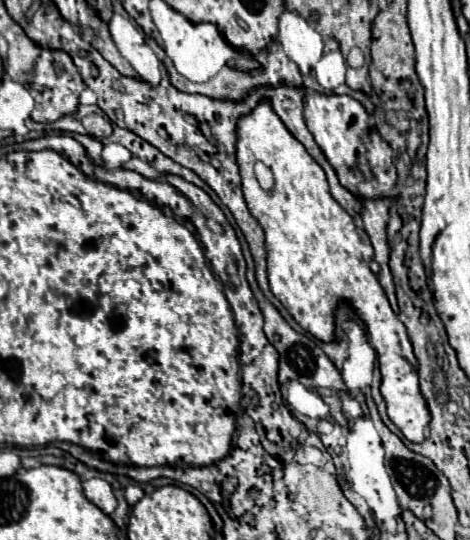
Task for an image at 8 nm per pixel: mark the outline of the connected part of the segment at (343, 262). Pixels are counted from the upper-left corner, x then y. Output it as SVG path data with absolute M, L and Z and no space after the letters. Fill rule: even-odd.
M267 101L259 103L253 113L241 117L237 127L237 163L243 177L243 195L251 215L261 223L265 231L265 247L267 247L267 271L269 271L269 287L271 293L283 303L289 315L313 337L321 339L323 343L335 341L335 313L341 303L349 303L355 315L365 323L369 341L377 353L379 371L381 371L381 395L387 403L387 415L401 429L401 433L411 443L423 443L429 433L431 411L419 387L419 373L417 373L417 357L413 353L413 345L409 341L405 325L399 321L397 313L393 313L389 299L371 271L373 261L373 245L363 227L359 227L353 217L331 197L329 185L325 179L325 171L313 161L313 157L305 151L305 147L285 129L281 119L273 113ZM255 163L265 163L275 175L275 189L273 195L265 195L255 177Z

